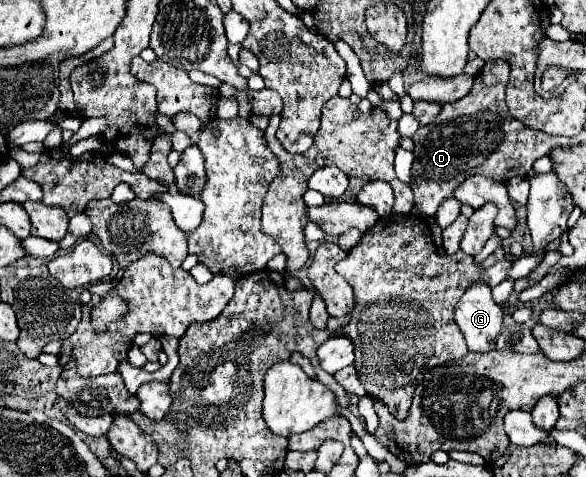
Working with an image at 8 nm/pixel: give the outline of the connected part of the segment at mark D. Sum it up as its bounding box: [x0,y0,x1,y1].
[410,61,562,217]

